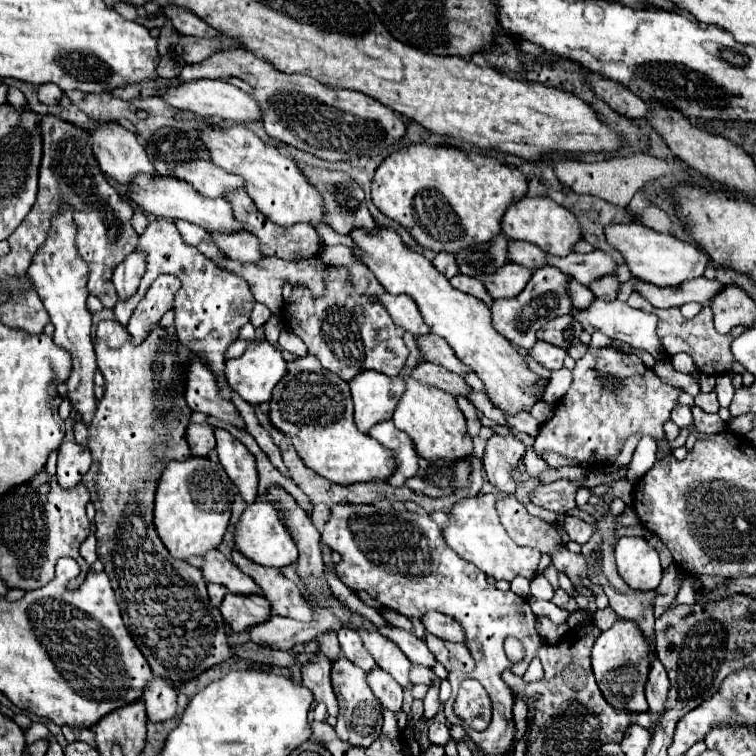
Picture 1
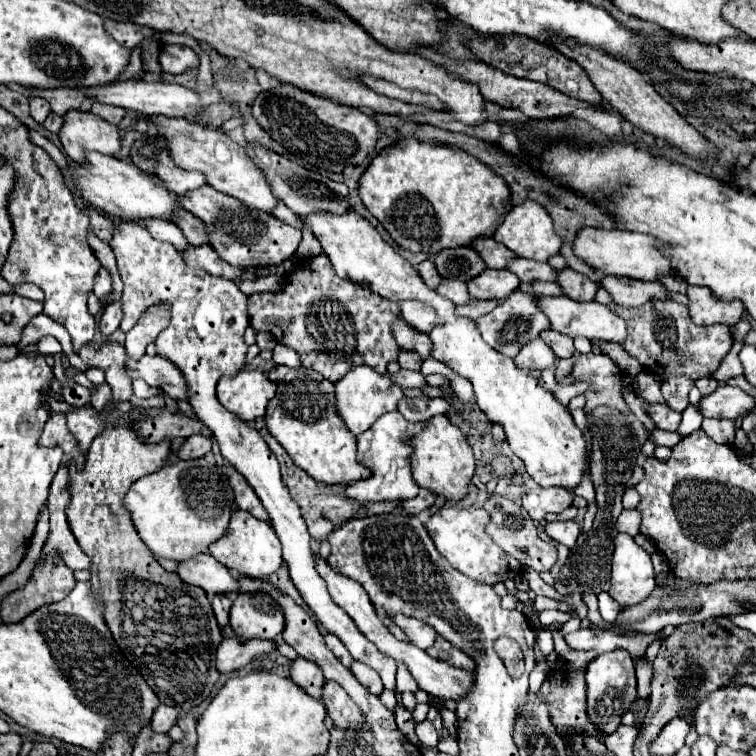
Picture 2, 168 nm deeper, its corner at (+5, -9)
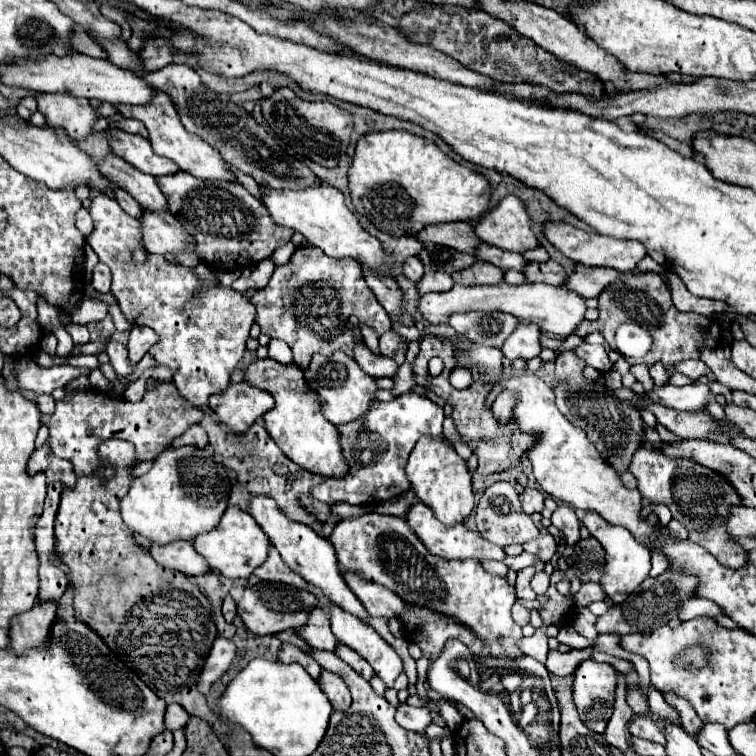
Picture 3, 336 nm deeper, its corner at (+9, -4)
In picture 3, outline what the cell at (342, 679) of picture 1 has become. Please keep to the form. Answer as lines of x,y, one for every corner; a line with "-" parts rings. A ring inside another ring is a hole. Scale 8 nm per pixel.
323,669
317,683
319,683
321,691
329,697
329,701
331,701
331,705
333,705
335,711
345,711
351,705
349,687
345,685
345,681
339,675

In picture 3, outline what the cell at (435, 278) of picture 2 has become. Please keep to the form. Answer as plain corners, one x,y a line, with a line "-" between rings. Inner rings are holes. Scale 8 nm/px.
407,257
407,259
405,259
405,263
403,263
403,275
405,275
409,281
421,279
423,273
425,273
425,267
423,267
421,259
417,259
417,257

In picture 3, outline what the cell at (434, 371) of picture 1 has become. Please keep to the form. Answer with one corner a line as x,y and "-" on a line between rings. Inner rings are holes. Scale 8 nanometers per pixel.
355,337
355,347
353,347
353,359
361,365
361,369
371,375
371,377
393,377
397,371
397,363
391,357
383,355
373,355
367,345
363,343
363,337

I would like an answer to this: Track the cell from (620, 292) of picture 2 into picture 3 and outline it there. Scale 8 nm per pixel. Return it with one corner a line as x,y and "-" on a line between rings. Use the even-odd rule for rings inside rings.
577,265
575,271
567,277
565,287
579,297
599,297
599,291
603,291
611,281
619,279
619,271
607,269
607,267
583,267

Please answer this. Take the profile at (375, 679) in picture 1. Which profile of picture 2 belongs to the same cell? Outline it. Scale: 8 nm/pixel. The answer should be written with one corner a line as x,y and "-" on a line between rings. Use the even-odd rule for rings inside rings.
353,662
353,668
351,668
351,672
355,674
355,678
369,690
369,692
373,692
373,694
381,694
383,692
383,684
381,684
381,678
377,676
377,672
373,672
373,670
369,670
365,664
361,664
361,662

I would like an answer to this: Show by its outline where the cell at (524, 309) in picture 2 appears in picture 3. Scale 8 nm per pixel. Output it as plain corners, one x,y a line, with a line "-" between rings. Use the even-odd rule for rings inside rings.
469,311
453,313
447,321
459,335
467,337
473,343
501,347
517,327
517,317
505,313
487,313
487,311

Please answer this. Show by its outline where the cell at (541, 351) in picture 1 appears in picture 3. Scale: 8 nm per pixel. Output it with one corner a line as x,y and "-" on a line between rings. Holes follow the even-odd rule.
519,321
515,331
509,335
509,339
503,343
501,351
507,359
531,359
541,353
539,345
539,327
533,323
523,323

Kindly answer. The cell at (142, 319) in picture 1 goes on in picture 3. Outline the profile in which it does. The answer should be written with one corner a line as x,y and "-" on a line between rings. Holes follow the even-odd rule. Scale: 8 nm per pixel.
135,325
129,333
129,361
131,365
137,365
143,355
157,343
157,333
151,327
143,327
143,325

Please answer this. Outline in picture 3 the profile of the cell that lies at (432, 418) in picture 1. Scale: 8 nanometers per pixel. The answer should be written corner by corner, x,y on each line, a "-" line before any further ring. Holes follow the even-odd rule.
441,437
419,439
409,455
405,473
415,497
425,503
443,525
453,527
457,523
463,523
471,515
475,507
475,497
471,491
471,473
467,471
465,461

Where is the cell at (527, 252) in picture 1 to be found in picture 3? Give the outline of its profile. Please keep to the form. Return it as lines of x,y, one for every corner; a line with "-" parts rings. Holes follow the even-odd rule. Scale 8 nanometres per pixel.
443,223
443,225
427,225
415,235
423,245
435,243
445,245
461,253
475,253
475,247
481,243
469,223

